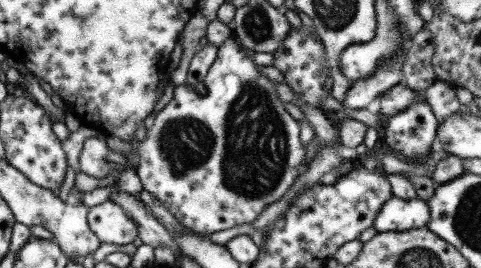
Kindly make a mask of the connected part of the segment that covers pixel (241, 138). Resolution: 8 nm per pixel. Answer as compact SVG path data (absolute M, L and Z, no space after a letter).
M232 33L231 37L219 47L215 61L200 85L176 86L175 97L161 111L156 113L154 124L147 130L146 138L141 143L138 142L140 160L139 165L134 169L140 177L143 188L152 193L157 201L168 207L168 210L181 225L198 235L208 236L213 232L234 228L236 224L255 221L269 204L280 200L287 193L287 190L295 182L296 176L298 176L298 167L304 162L304 156L306 156L306 146L300 140L300 122L284 109L284 103L278 97L274 80L268 79L266 75L258 71L258 65L234 43L235 39L237 38Z

